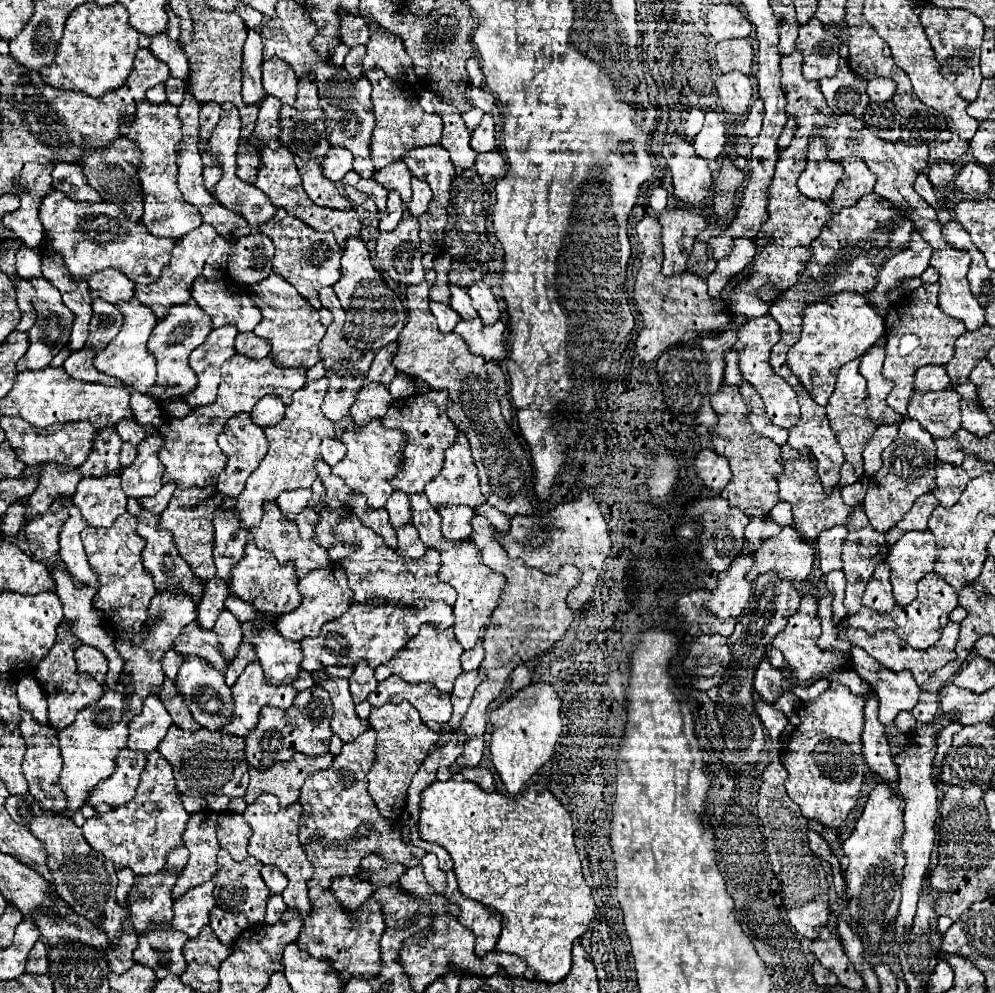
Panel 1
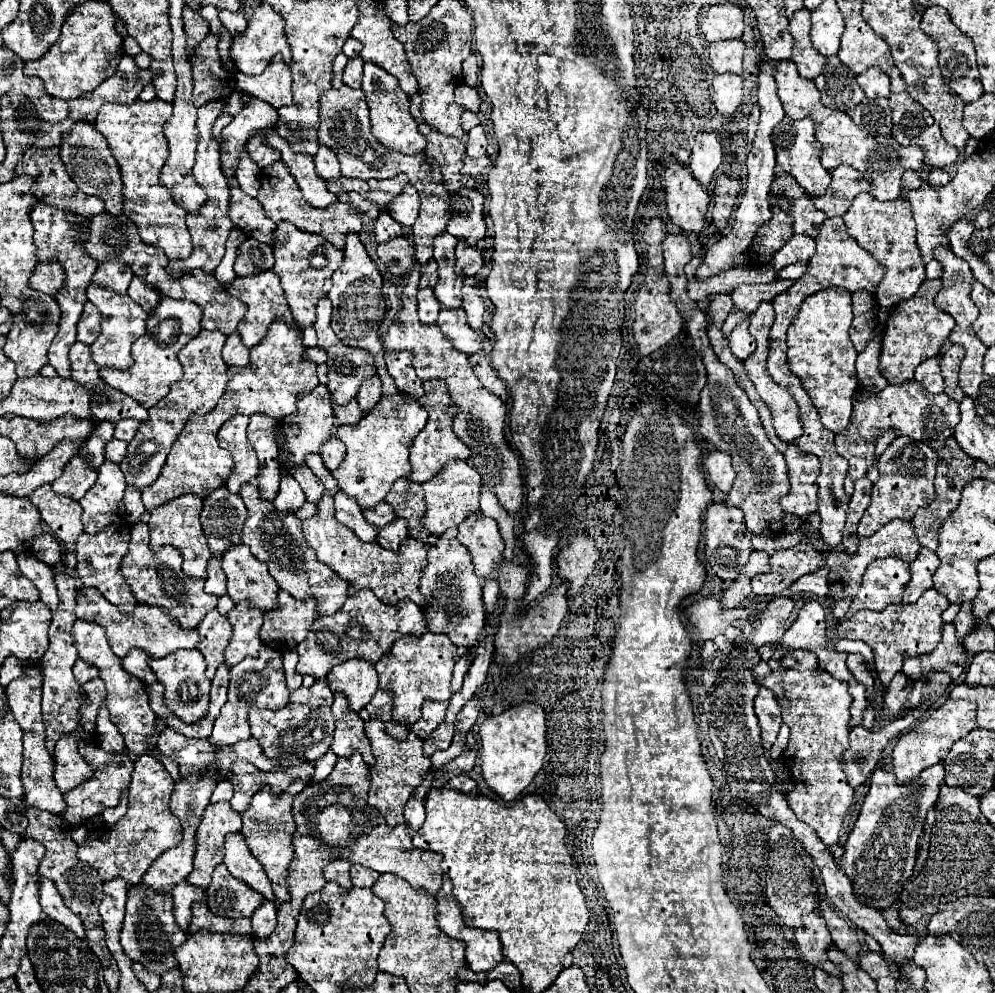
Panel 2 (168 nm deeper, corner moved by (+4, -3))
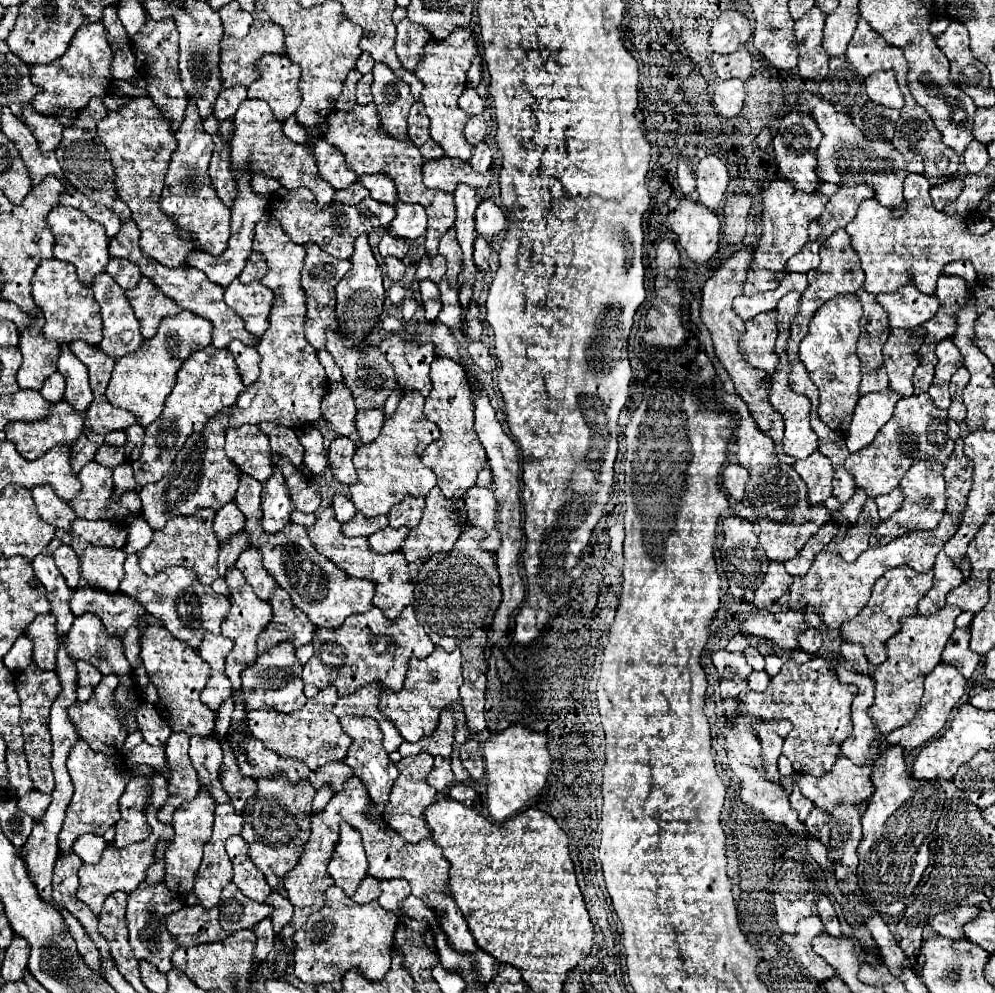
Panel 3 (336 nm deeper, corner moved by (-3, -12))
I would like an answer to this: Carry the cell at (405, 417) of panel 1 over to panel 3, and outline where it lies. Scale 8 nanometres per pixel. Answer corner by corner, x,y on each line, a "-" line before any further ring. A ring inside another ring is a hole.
437,357
431,363
431,381
433,389
429,397
425,398
425,417
437,423
441,437
427,445
427,449
421,455
421,461
437,475
437,485
441,487
443,495
453,497
459,489
467,491
469,487
475,485
477,473
485,467
487,457
475,433
475,421
473,421
475,405
467,385
465,369
447,357

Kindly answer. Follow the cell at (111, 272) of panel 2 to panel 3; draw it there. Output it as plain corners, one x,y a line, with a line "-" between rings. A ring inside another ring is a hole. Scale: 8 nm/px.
111,259
107,265
107,273
119,283
121,289
129,291
137,285
137,281
141,279
139,275
139,267
127,259

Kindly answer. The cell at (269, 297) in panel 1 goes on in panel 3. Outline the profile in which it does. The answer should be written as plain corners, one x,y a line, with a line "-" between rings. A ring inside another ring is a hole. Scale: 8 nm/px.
235,279
229,287
225,287
225,303
243,317
245,329
255,339
259,339
269,327
269,313
273,309
273,301
275,293
259,281
245,285

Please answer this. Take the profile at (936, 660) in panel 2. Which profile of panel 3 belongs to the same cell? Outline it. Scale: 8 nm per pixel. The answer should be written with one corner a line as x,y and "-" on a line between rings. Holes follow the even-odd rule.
955,629
943,649
941,661
945,665
953,665
959,673
969,679
979,663
979,655
969,649
969,629

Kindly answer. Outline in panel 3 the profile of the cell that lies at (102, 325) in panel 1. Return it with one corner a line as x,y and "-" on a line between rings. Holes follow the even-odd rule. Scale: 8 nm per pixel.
47,259
41,261
35,275
33,275
33,301
41,307
45,315
43,333
47,339
57,343
71,343
71,341
87,341
91,345
101,343
101,313
97,309
97,301
93,301
93,291
85,289
77,279
77,273
71,263

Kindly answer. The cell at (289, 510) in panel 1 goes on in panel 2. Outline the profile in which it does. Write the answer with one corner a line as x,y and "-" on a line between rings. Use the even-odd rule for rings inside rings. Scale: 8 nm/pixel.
282,476
282,484
280,484
280,492
278,492
278,498
274,500
274,506
280,510
280,512
296,512
302,504
306,502
304,498
304,492
300,488
300,484
292,478
292,476

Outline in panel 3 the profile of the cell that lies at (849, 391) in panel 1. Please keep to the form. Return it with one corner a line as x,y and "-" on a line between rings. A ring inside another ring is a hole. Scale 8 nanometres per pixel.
929,393
903,397
895,407
895,415
881,429
881,433
877,433
873,443
869,443
865,449
859,449
857,453
851,453
845,459
845,469
855,477
857,487
865,489
869,497
877,497
883,493
891,493
899,485
899,479
895,477
905,475
913,459
947,463
957,439
959,423
949,419
947,411
937,409

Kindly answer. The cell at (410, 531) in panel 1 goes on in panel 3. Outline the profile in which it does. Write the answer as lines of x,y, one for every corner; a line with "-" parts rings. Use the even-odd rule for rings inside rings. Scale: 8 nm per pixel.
385,527
385,529
381,529
381,531
377,531
377,533
373,533
369,537
369,547
375,553
381,553
381,555
399,551
401,545
403,545
403,541
405,541
405,537
409,535
409,531
411,529
407,529
407,527
399,527
399,529

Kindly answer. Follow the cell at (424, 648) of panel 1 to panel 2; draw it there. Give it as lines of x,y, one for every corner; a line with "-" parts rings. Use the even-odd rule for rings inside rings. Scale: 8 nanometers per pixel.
426,632
420,638
400,638
394,644
392,652
376,664
380,690
392,694
392,720
400,724
414,724
422,716
424,700
450,700
450,680
456,660
458,646
454,646
444,634

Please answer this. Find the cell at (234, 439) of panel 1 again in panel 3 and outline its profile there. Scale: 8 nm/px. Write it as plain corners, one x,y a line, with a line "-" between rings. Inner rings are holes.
243,425
227,429
225,441
227,457
247,475
265,483
271,477
271,447
269,439
257,425

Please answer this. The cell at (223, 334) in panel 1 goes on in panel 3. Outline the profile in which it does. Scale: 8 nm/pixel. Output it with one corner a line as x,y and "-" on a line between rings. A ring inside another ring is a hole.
209,345
205,349
191,353
191,357
181,365
177,373
177,383
165,401
165,409
161,417
153,421
153,425
145,427
141,457
131,463
137,485
145,487
149,483
161,481
165,473
169,473
169,469
173,467
175,455
185,445
187,437
195,431
203,431
207,421
213,415
217,415
221,409
231,407
243,389
245,385
241,381
241,375
237,373
237,367
229,349
217,349

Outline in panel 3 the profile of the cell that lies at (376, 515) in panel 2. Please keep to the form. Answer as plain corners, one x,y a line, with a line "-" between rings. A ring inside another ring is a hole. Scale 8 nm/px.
357,513
349,523
341,525
341,531
347,535
347,537
357,537
357,535
373,535
375,531
387,527
389,521
387,521
387,515
379,515
375,517
373,521
367,521
367,517
363,513

